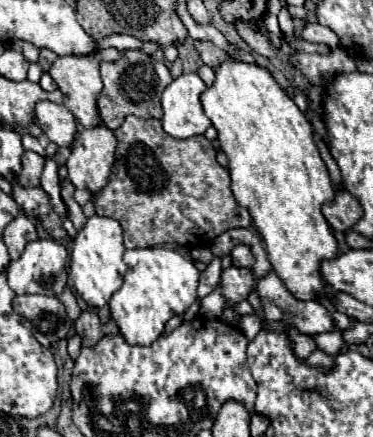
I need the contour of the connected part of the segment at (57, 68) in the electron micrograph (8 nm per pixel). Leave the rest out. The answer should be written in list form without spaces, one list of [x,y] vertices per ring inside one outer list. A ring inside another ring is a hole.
[[[105,49],[105,51],[99,51],[97,55],[93,57],[75,57],[75,55],[69,55],[69,57],[57,57],[57,61],[49,67],[49,75],[53,77],[53,81],[57,83],[57,87],[63,91],[65,95],[65,107],[79,119],[79,123],[89,129],[89,127],[95,127],[99,125],[99,119],[97,119],[97,95],[99,91],[103,89],[103,83],[101,83],[101,77],[99,77],[99,61],[105,59],[105,61],[117,61],[121,57],[121,53],[117,49]]]

